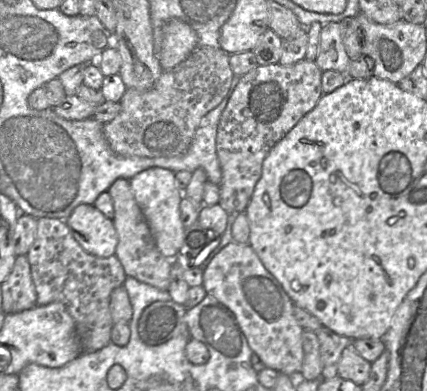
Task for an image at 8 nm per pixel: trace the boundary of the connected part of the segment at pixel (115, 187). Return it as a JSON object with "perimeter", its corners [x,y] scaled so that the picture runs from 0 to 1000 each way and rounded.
{"perimeter":[[[274,458],[251,491],[262,504],[267,524],[262,565],[276,604],[267,652],[288,680],[295,706],[311,708],[379,744],[393,744],[405,668],[384,657],[368,634],[347,568],[314,506],[302,460]]]}

